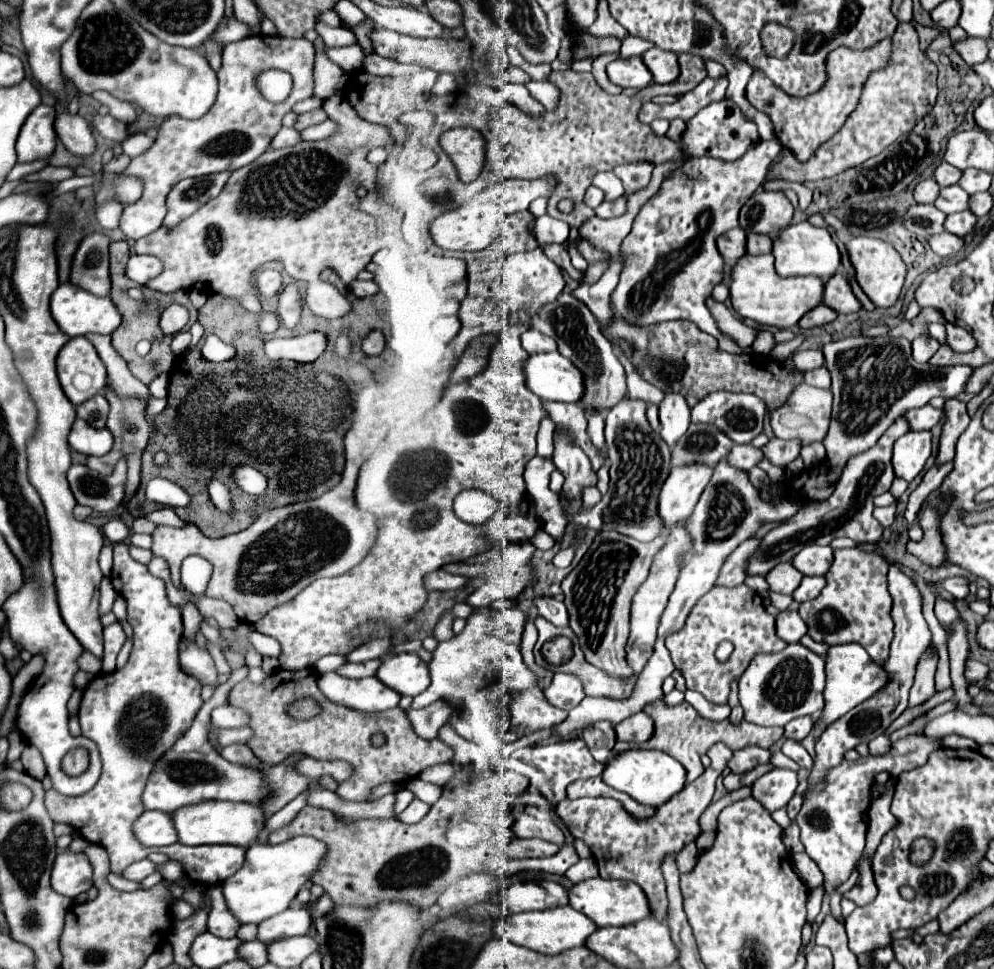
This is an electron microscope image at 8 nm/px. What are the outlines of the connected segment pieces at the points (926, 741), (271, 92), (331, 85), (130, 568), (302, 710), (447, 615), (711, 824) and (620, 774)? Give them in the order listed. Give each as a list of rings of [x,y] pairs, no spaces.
[[[925,732],[905,736],[893,742],[891,752],[885,756],[861,756],[853,762],[843,760],[839,766],[831,768],[825,778],[805,792],[803,806],[795,818],[797,826],[801,828],[801,842],[805,844],[805,852],[817,862],[825,876],[825,888],[830,897],[831,914],[842,924],[845,918],[840,906],[841,896],[835,894],[835,886],[843,884],[849,874],[853,872],[857,860],[865,848],[865,834],[867,834],[867,808],[871,801],[871,786],[877,772],[887,770],[891,776],[899,776],[905,770],[919,768],[929,760],[929,754],[941,748],[941,738],[927,736]]]
[[[263,70],[257,74],[257,90],[275,104],[281,104],[291,92],[291,76],[283,70]]]
[[[319,36],[313,44],[315,44],[316,51],[313,73],[313,95],[321,98],[322,100],[326,100],[332,95],[328,93],[332,93],[336,86],[345,86],[348,81],[346,80],[345,73],[342,69],[332,62],[323,52],[324,42],[322,38]]]
[[[125,542],[115,544],[111,582],[127,602],[127,622],[135,630],[133,650],[123,670],[111,676],[97,676],[89,682],[79,708],[81,732],[97,742],[103,772],[99,782],[81,796],[69,798],[49,790],[45,794],[45,806],[55,822],[69,824],[91,844],[103,846],[109,854],[111,872],[123,874],[133,862],[157,852],[157,848],[141,846],[135,840],[131,824],[143,812],[141,792],[153,764],[175,744],[181,732],[191,726],[203,700],[201,684],[181,670],[177,658],[183,636],[181,608],[165,596],[163,580],[129,556]]]
[[[305,698],[305,700],[295,702],[295,704],[289,708],[289,712],[291,712],[293,716],[297,716],[297,718],[311,718],[311,716],[315,716],[315,714],[319,712],[319,706],[315,706],[313,700]]]
[[[447,610],[447,612],[443,612],[443,616],[441,616],[441,620],[437,622],[437,626],[435,626],[435,638],[441,642],[441,640],[449,640],[451,636],[453,636],[453,630],[451,630],[451,624],[453,624],[453,614],[451,614],[451,610]]]
[[[741,786],[739,790],[727,792],[723,798],[719,798],[717,802],[713,802],[713,804],[703,812],[703,816],[701,816],[701,820],[699,820],[699,822],[701,822],[701,830],[703,830],[703,832],[715,832],[719,812],[721,812],[725,806],[729,806],[729,804],[741,800],[741,798],[749,798],[749,796],[751,796],[751,786]]]
[[[625,750],[609,758],[601,778],[611,788],[629,794],[641,804],[659,806],[685,786],[685,768],[681,768],[681,762],[663,750]]]

